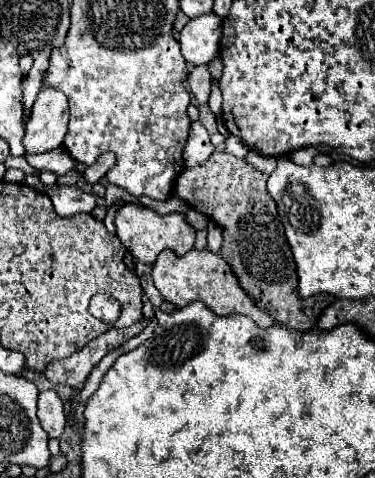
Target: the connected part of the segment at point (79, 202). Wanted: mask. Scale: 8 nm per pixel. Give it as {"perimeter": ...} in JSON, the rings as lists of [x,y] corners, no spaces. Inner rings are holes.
{"perimeter":[[[47,186],[45,192],[53,200],[55,212],[59,216],[75,216],[79,212],[91,212],[95,208],[95,196],[71,186]]]}

